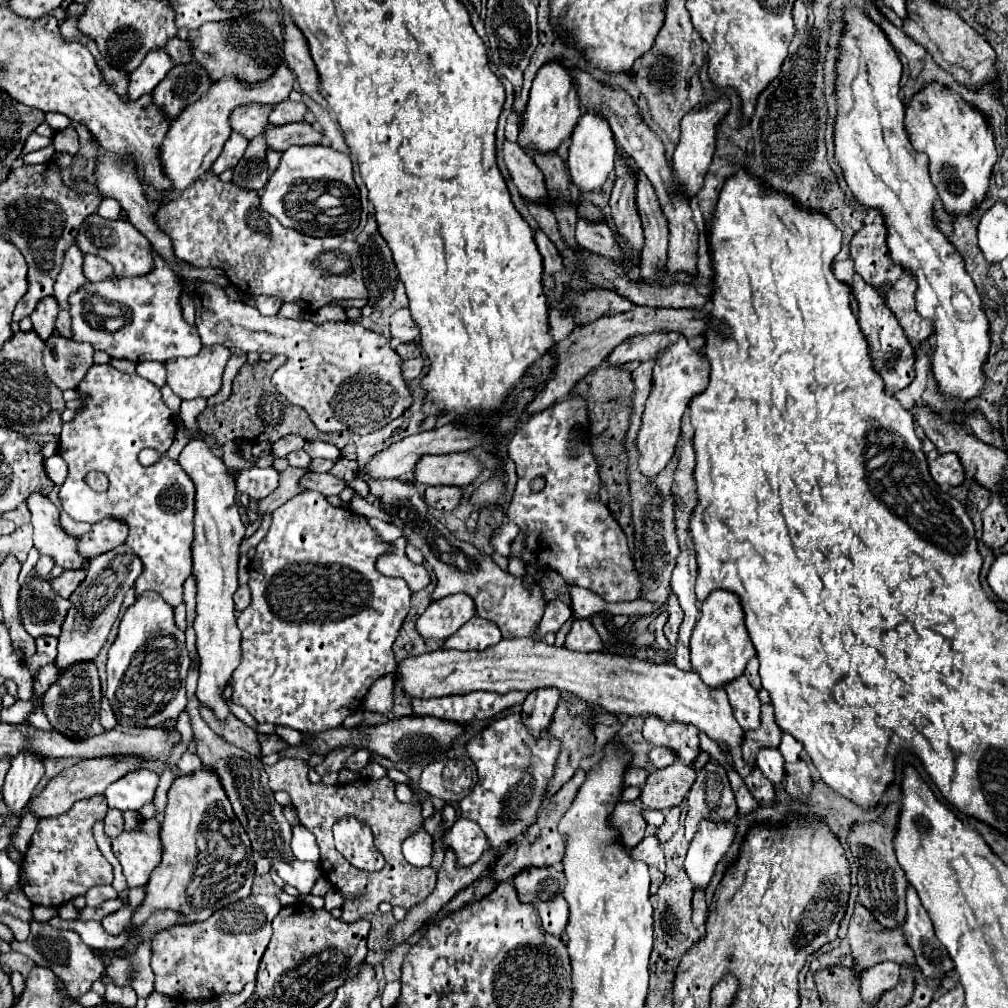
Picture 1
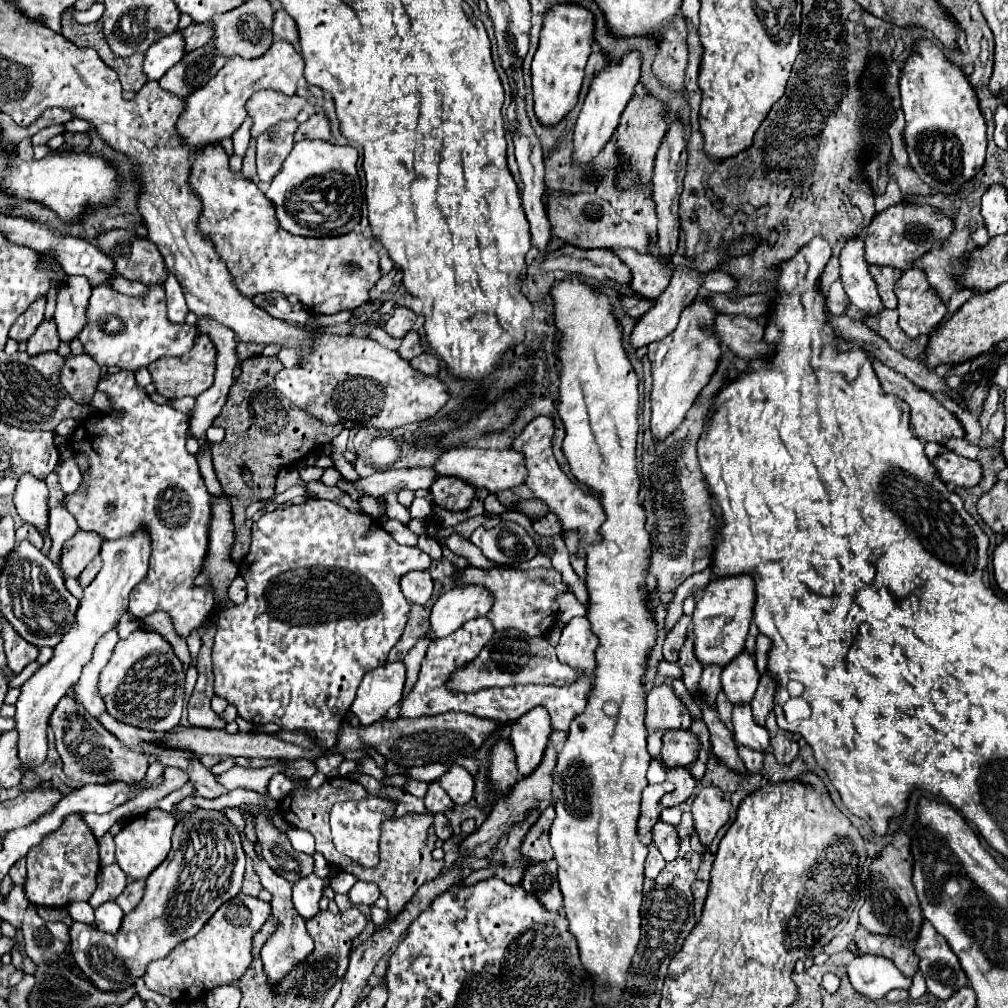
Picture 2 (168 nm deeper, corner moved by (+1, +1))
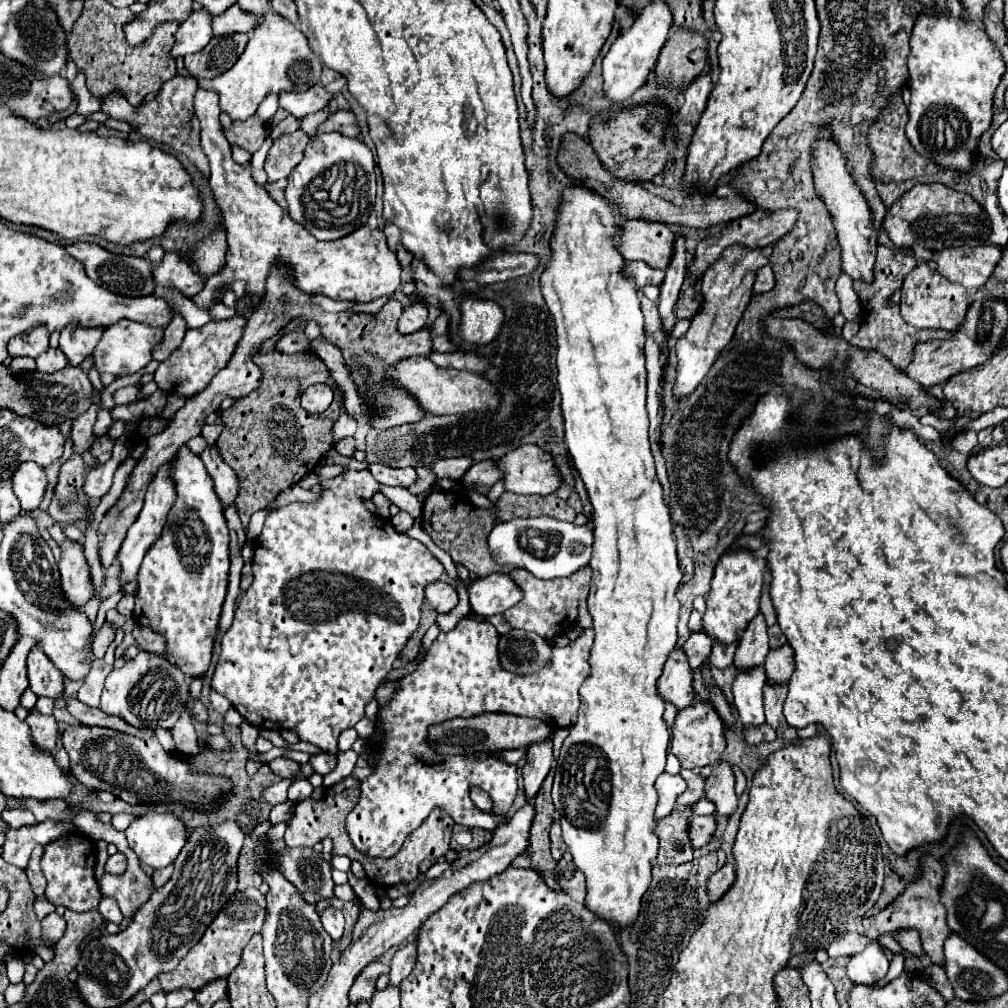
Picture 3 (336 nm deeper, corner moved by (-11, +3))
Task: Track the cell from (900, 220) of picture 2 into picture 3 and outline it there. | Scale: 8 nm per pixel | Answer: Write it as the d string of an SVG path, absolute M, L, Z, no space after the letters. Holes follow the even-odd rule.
M917 183L911 191L907 191L891 205L891 209L885 215L883 227L889 239L903 251L909 251L915 243L923 245L929 251L961 245L979 247L985 245L991 235L991 219L987 211L967 193L949 189L941 183Z

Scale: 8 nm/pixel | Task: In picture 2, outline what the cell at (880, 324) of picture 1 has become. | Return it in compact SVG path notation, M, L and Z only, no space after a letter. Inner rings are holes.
M851 239L841 251L841 281L849 301L867 317L881 313L883 301L877 293L877 285L869 273L869 267L863 259L863 239Z

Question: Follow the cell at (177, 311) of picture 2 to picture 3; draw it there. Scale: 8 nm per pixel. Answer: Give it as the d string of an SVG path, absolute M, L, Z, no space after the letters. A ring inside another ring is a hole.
M175 317L175 321L165 329L161 343L151 351L153 359L155 361L165 361L179 347L179 341L183 339L183 333L185 331L187 331L185 319L183 317Z

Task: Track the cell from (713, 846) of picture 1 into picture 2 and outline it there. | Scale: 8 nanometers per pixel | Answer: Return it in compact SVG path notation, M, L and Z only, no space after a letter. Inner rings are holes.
M713 785L703 787L701 793L695 797L691 813L693 813L697 835L705 851L709 851L713 837L729 821L729 809L731 803L723 799L723 793Z

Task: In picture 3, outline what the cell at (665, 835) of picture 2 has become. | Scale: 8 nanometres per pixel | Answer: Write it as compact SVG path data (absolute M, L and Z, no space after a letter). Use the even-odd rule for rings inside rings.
M693 815L693 819L691 819L691 841L693 841L695 849L705 847L711 841L715 829L717 829L717 821L713 815L707 815L707 817Z

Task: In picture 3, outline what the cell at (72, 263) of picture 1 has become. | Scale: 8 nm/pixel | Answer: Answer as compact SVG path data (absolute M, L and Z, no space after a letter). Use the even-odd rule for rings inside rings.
M65 329L59 335L59 349L65 353L67 363L77 367L85 357L93 353L101 335L101 329Z

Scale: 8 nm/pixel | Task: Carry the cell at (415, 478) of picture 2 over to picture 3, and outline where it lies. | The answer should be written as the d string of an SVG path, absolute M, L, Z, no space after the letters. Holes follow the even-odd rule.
M461 455L461 457L455 457L455 459L435 461L431 465L431 469L435 471L437 477L447 477L447 479L457 481L457 479L461 479L467 473L467 469L471 467L471 463L473 463L473 459L469 455Z

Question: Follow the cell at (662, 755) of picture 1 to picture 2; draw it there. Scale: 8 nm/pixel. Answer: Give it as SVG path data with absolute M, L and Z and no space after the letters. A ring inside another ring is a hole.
M665 731L661 761L667 767L689 767L697 759L699 741L691 731Z

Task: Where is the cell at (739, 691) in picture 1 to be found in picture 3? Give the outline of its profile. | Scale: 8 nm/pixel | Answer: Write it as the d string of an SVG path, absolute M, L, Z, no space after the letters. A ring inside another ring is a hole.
M759 613L749 621L747 629L743 631L741 643L735 653L735 667L751 669L755 665L763 665L767 653L769 653L767 625L763 619L763 613Z

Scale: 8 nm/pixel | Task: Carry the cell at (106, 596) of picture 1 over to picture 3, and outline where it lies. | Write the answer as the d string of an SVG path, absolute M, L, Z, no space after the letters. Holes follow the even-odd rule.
M165 463L159 467L159 471L155 473L155 477L151 479L149 487L147 487L147 493L145 493L145 505L137 517L137 521L131 525L131 529L127 531L127 537L121 545L121 551L119 551L119 561L121 561L121 583L125 581L131 581L137 577L139 573L139 565L147 553L147 549L155 543L155 539L161 535L163 531L163 525L165 525L165 519L167 519L167 513L169 509L173 507L175 503L175 497L177 497L177 491L175 491L175 483L171 479L171 463Z

